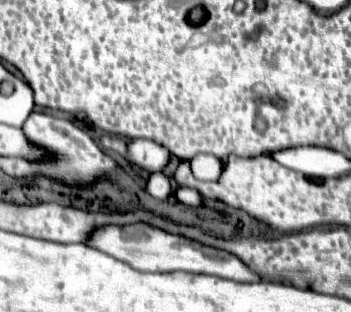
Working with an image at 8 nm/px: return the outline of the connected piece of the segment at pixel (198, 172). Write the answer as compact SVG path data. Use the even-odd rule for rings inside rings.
M199 154L197 158L191 160L191 168L193 168L193 176L197 180L202 181L215 181L221 176L221 170L223 170L223 164L219 158L213 158L213 156L205 156L205 154Z

